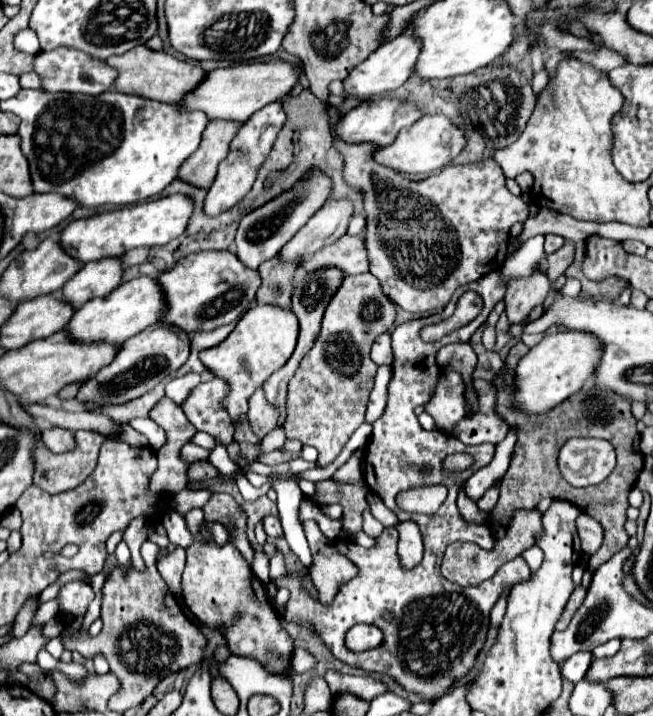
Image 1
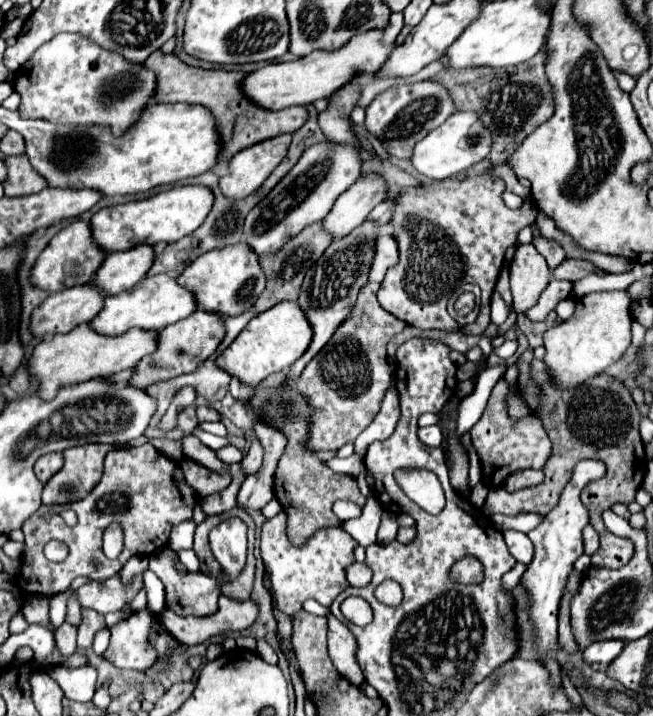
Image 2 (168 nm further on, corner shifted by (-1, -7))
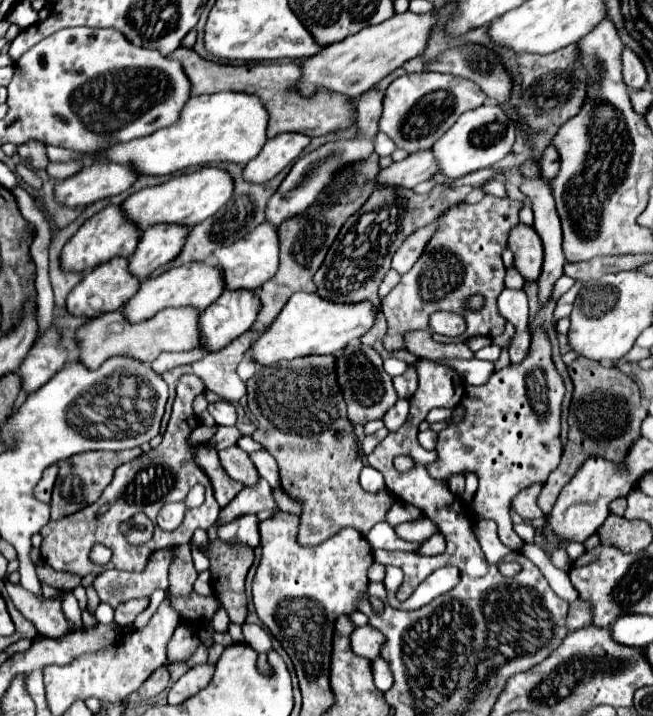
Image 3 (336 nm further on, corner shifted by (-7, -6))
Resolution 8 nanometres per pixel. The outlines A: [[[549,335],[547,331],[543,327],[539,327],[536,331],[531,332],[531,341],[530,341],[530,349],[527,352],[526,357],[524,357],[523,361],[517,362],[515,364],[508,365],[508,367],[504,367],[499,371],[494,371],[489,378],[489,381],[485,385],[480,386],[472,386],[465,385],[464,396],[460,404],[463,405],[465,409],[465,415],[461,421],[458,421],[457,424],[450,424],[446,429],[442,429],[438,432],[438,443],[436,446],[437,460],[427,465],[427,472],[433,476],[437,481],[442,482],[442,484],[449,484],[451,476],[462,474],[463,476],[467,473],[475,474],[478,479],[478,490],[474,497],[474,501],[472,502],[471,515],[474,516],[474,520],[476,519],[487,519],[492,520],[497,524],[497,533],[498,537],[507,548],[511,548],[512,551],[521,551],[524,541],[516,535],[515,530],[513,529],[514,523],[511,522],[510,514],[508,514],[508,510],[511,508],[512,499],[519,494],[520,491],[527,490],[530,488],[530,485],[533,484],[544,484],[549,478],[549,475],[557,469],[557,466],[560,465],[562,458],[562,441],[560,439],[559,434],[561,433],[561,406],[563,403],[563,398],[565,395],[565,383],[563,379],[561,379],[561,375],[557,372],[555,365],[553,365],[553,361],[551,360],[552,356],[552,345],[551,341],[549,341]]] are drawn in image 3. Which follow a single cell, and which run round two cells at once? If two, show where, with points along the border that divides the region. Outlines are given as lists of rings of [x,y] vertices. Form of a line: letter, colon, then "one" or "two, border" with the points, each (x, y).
A: one

